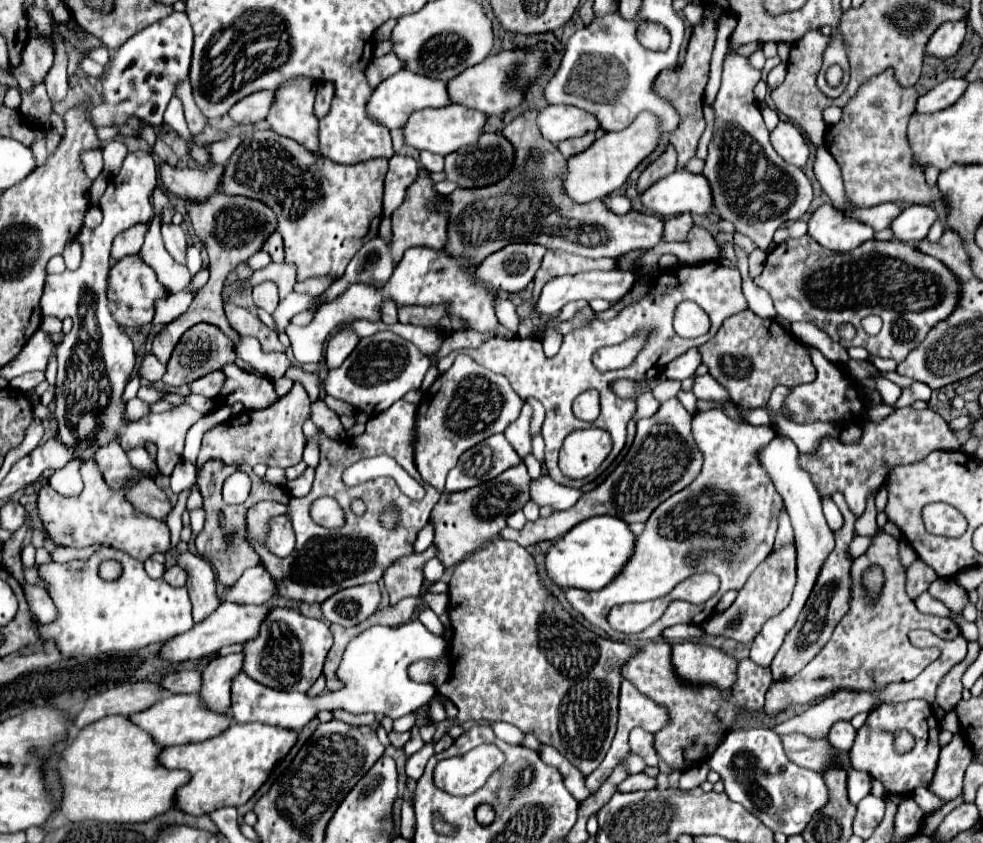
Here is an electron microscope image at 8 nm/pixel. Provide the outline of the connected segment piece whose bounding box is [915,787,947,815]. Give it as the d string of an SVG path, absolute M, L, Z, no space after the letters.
M919 787L917 791L915 791L915 801L919 803L919 807L927 813L927 815L931 815L931 813L935 813L937 809L941 809L947 801L941 801L937 795L933 797L933 793L929 791L929 789L925 789L925 787Z

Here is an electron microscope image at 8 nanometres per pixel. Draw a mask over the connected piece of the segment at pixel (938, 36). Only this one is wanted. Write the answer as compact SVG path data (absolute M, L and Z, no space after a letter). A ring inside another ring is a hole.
M959 19L959 21L947 21L943 23L929 39L927 45L927 53L931 57L937 59L947 59L951 55L955 55L965 39L965 31L967 31L967 21Z

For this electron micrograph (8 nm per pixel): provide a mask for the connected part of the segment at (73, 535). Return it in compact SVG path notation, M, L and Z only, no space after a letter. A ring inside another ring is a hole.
M89 459L81 465L81 477L85 487L75 497L59 495L51 487L43 487L39 491L39 515L49 533L49 539L53 539L57 545L77 547L77 549L97 543L109 545L129 553L139 561L145 561L153 553L165 553L169 549L167 523L141 513L127 501L127 490L142 477L127 479L122 489L111 489L105 483L95 459Z

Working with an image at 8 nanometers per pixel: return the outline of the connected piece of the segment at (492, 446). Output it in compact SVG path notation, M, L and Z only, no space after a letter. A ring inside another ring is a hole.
M505 435L487 437L487 441L467 449L467 453L459 457L455 469L447 475L443 493L457 493L481 485L519 463L521 459Z

